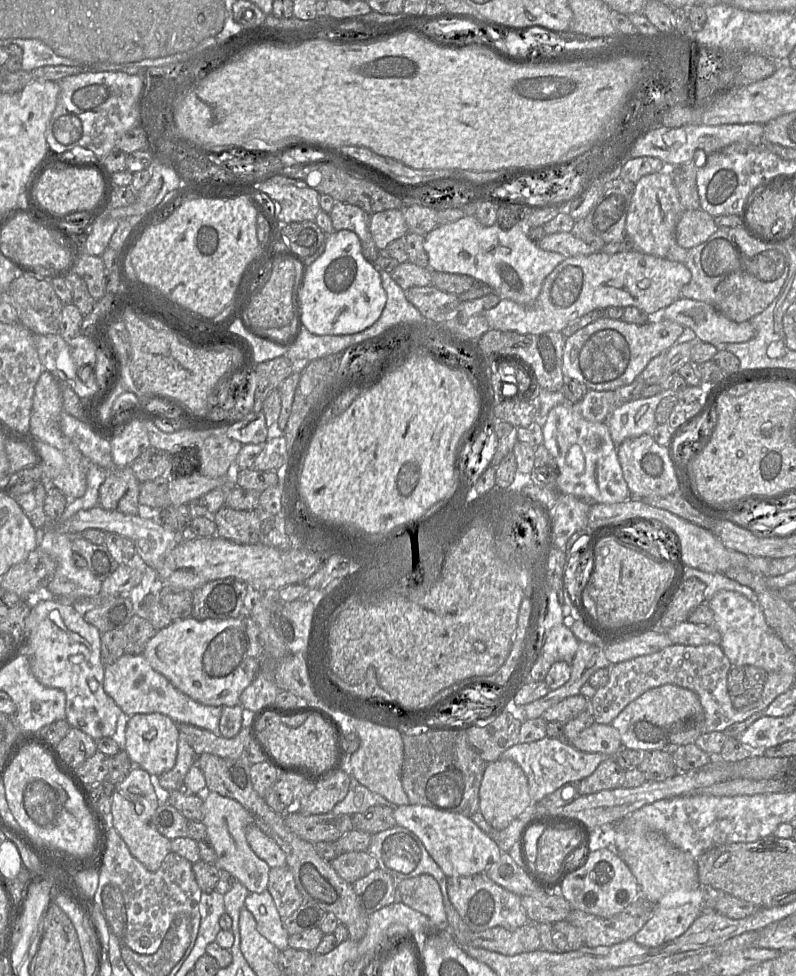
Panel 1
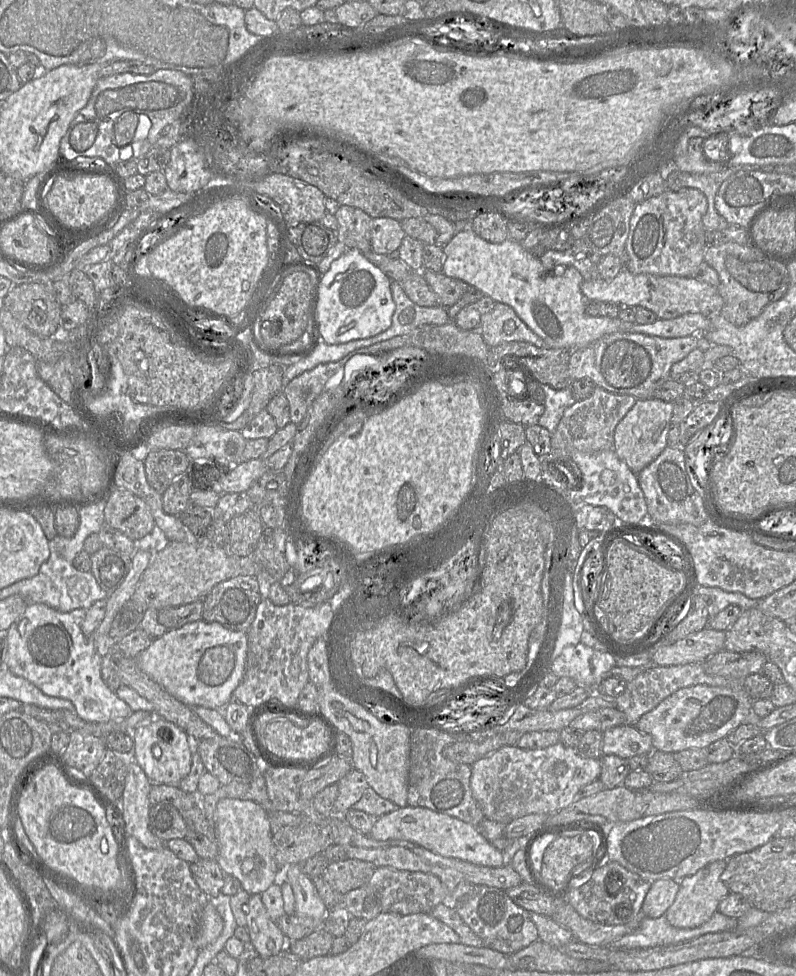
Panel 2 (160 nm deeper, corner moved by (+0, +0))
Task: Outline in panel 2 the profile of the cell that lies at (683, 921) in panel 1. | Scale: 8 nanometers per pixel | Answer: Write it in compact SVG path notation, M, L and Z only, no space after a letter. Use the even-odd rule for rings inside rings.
M727 860L714 861L701 868L694 875L679 881L679 891L673 904L664 914L669 924L679 929L692 929L706 923L718 910L720 902L730 893L721 875L727 865Z

